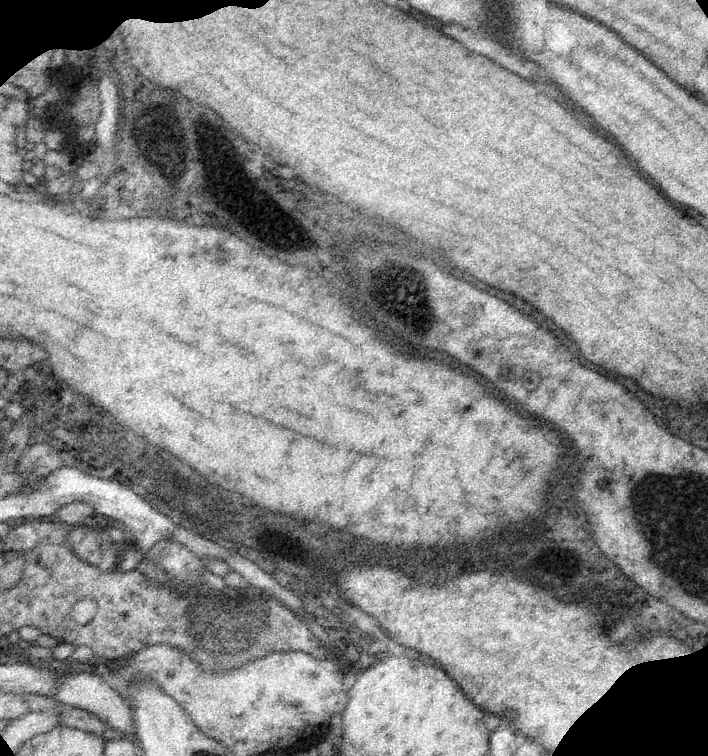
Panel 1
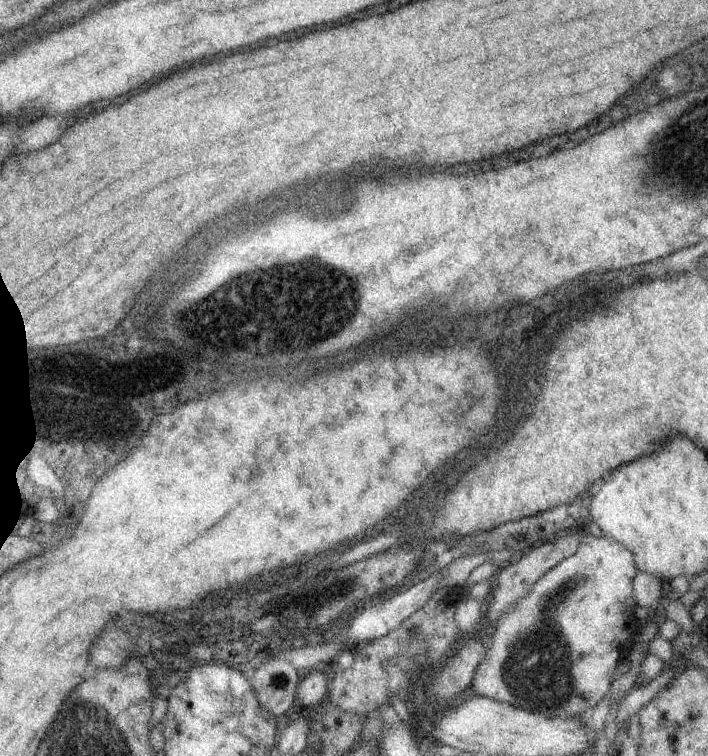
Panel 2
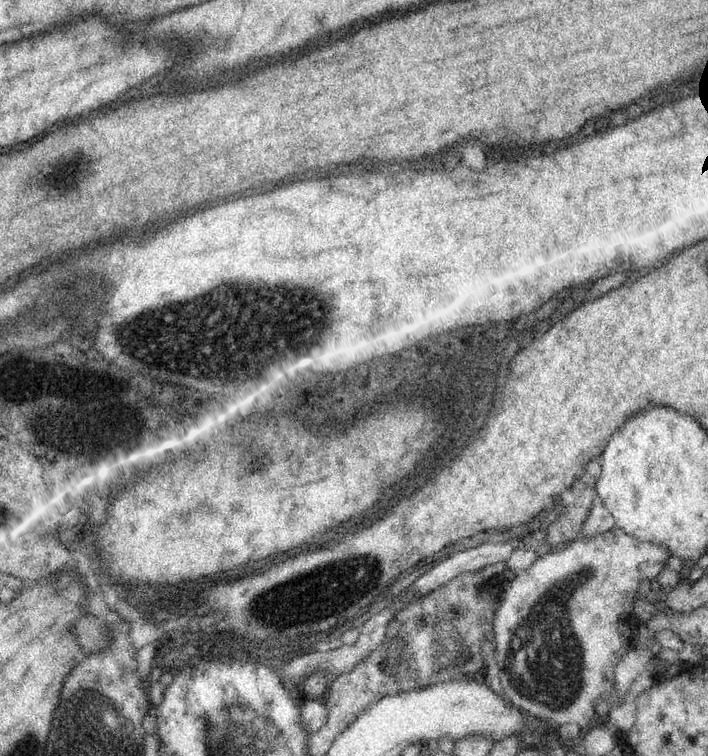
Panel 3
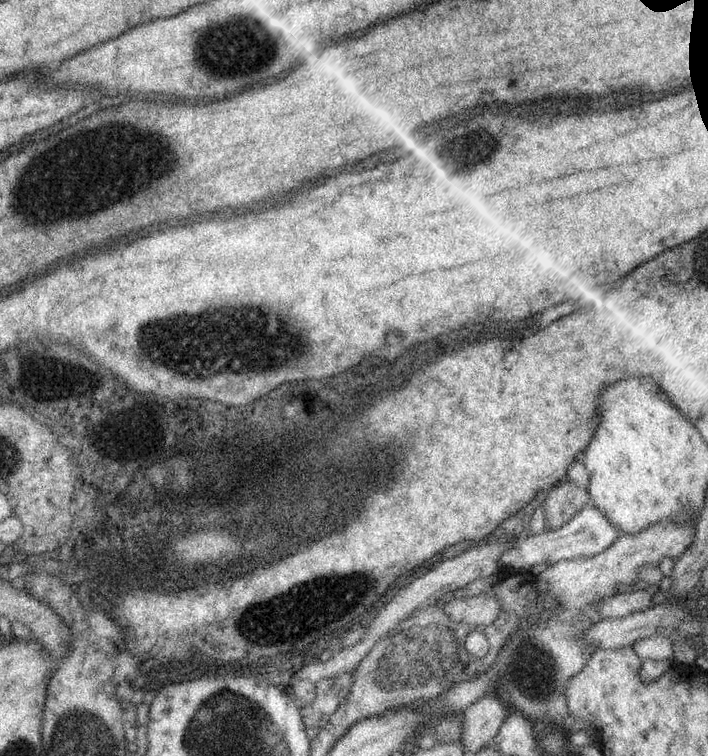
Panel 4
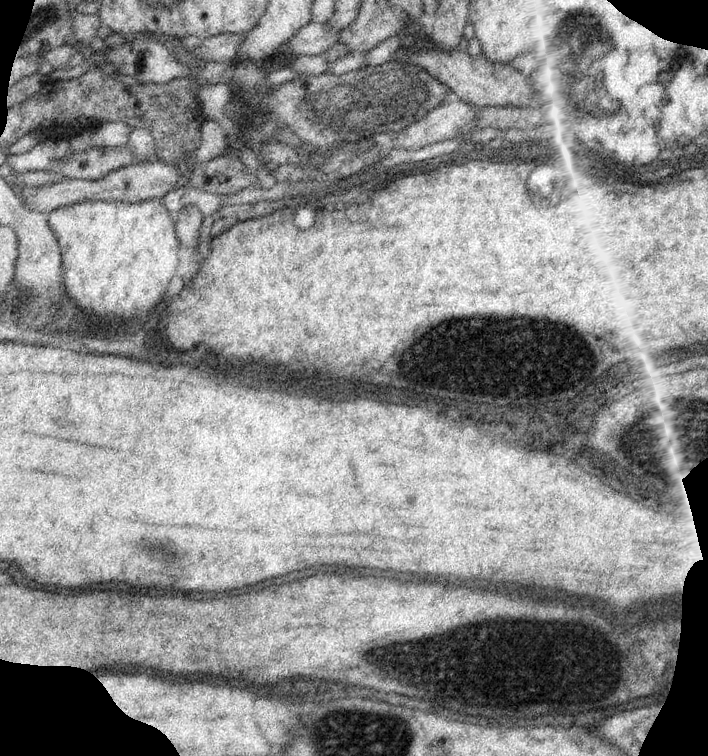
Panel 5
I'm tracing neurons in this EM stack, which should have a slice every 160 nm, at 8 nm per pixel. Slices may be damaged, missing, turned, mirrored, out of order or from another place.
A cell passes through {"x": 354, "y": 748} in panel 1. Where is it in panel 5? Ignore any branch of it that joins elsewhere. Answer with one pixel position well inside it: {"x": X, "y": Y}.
{"x": 120, "y": 258}

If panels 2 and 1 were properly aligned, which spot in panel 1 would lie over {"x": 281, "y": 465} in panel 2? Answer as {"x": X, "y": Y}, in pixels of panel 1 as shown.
{"x": 241, "y": 365}

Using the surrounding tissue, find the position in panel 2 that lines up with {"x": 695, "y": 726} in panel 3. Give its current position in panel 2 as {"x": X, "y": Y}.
{"x": 684, "y": 732}

